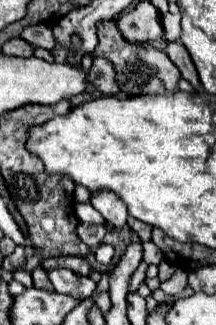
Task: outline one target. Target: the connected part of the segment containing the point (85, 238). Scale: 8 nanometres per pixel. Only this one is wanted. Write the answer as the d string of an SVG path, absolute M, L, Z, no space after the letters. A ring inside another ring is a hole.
M79 225L77 229L81 241L89 247L89 249L97 249L103 243L103 237L107 233L107 229L103 225Z

